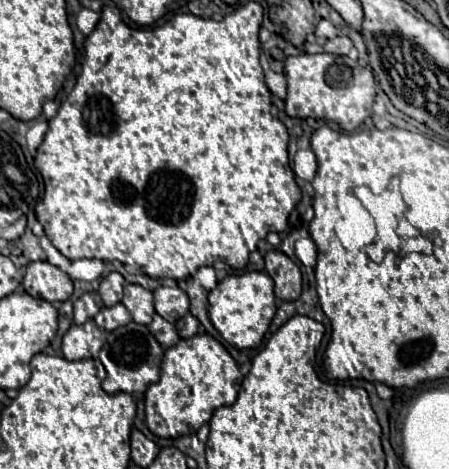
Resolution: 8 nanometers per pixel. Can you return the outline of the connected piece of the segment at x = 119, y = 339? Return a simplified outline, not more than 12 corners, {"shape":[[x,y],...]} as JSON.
{"shape":[[147,326],[107,334],[103,390],[133,394],[157,382],[163,348]]}

